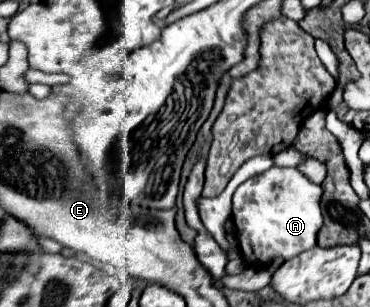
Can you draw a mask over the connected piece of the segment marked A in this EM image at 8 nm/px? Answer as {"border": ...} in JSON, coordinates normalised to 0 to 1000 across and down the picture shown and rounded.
{"border":[[[727,547],[711,567],[695,567],[657,593],[630,632],[630,730],[641,743],[635,769],[646,782],[651,834],[668,860],[722,866],[738,834],[759,834],[765,847],[786,847],[792,834],[846,808],[857,795],[857,756],[873,730],[868,710],[868,606],[846,599],[830,573],[819,573],[803,547]]]}

